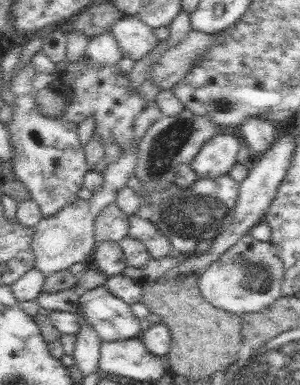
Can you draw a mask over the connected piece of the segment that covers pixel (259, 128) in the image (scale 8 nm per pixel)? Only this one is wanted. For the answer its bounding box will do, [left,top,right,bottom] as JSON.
[241,118,275,161]

